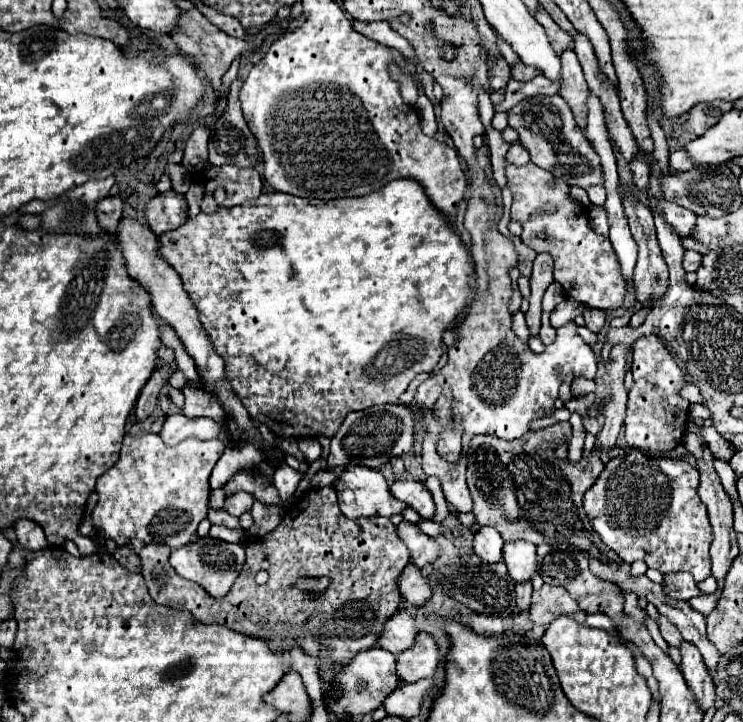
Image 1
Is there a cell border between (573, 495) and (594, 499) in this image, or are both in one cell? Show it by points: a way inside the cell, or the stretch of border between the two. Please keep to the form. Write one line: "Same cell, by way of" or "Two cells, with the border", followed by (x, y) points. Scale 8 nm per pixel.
Two cells, with the border (604, 465), (603, 471), (599, 474), (595, 484), (591, 486), (588, 492), (585, 492), (583, 506), (594, 533), (597, 533), (603, 544), (613, 551)

